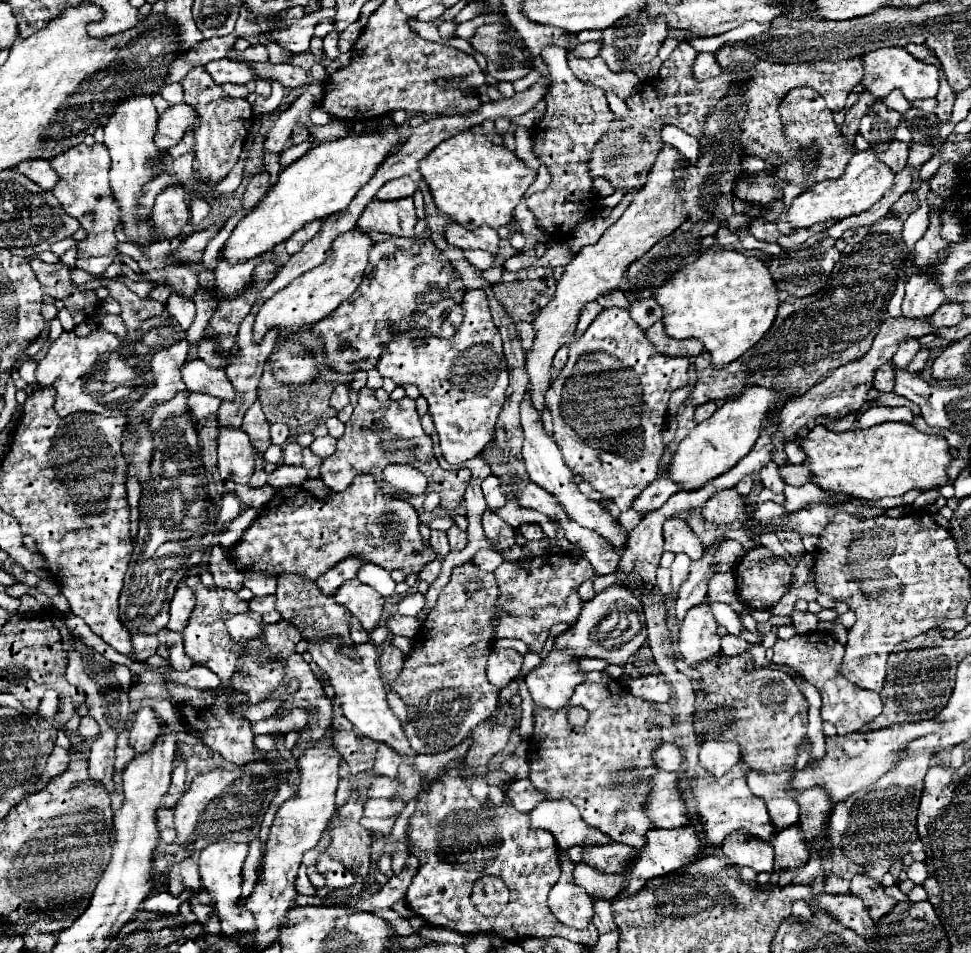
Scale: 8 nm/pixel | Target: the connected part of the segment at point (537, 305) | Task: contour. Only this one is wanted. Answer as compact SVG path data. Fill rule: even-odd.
M530 267L510 273L504 269L502 279L492 285L492 291L512 321L532 323L554 297L554 271L546 267Z

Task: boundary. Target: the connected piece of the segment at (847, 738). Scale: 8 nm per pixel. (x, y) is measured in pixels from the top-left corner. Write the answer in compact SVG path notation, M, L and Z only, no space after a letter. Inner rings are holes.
M938 721L898 723L870 733L848 733L844 737L838 735L826 737L826 757L822 761L812 763L812 767L806 767L804 771L796 771L796 777L792 779L792 787L794 791L822 787L830 793L834 803L844 801L852 793L870 787L872 783L878 781L878 777L888 773L894 767L894 761L898 761L898 753L904 753L910 741L934 731L938 731Z

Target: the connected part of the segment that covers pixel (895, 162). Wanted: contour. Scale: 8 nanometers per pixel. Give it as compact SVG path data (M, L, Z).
M892 141L890 147L882 153L878 153L878 161L886 163L890 167L890 171L894 173L900 173L904 167L906 167L906 161L908 161L908 151L910 151L910 145L908 143L900 143L900 141Z

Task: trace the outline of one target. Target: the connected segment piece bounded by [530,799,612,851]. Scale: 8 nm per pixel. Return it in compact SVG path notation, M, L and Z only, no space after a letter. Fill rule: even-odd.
M566 799L538 803L536 809L530 811L530 821L532 821L532 827L550 831L556 837L558 847L562 851L566 851L574 845L588 847L588 845L612 843L610 837L606 837L600 829L590 827L580 817L578 809Z

